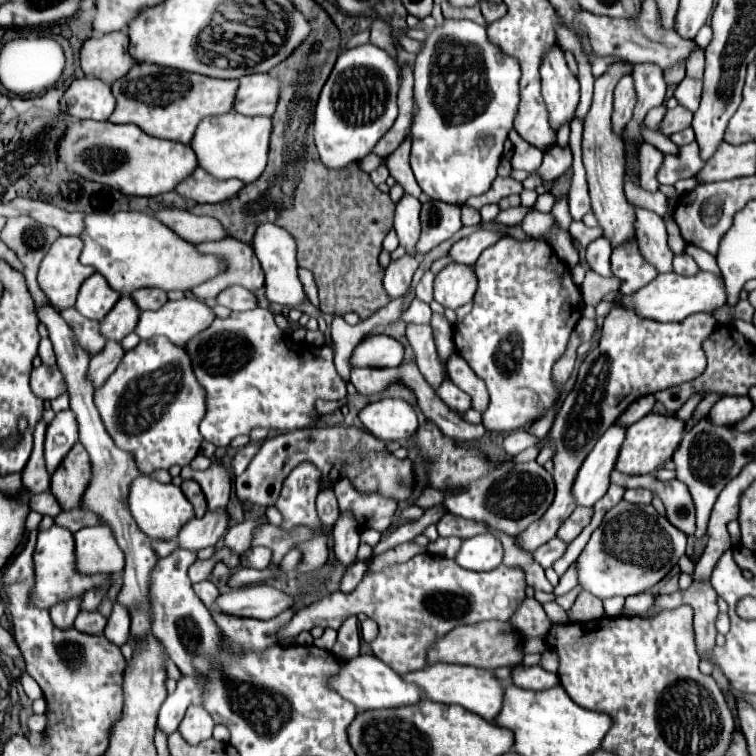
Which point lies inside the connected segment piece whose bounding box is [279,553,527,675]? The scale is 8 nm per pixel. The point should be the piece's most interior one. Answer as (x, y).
(414, 603)

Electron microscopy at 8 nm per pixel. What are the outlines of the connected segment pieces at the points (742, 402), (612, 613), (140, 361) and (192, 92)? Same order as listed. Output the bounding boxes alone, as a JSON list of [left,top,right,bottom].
[[711,395,753,425],[602,597,625,617],[95,337,205,475],[109,63,239,145]]

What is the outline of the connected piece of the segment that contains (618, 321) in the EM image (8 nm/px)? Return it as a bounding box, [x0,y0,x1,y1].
[517,307,717,551]

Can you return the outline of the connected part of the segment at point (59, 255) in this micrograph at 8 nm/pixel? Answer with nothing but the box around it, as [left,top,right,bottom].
[39,237,97,309]

